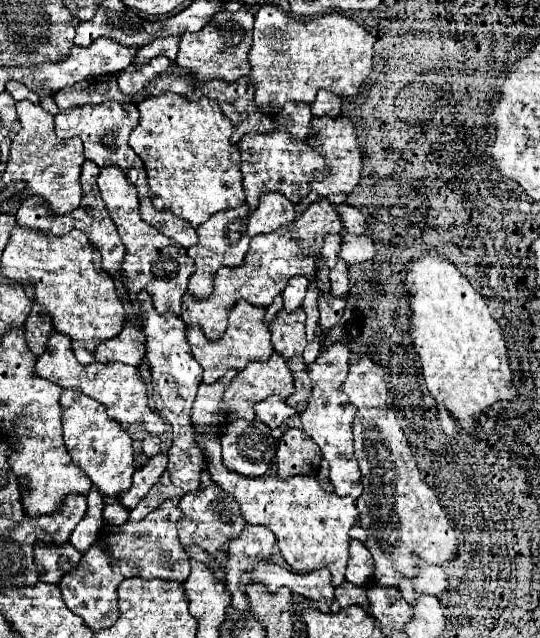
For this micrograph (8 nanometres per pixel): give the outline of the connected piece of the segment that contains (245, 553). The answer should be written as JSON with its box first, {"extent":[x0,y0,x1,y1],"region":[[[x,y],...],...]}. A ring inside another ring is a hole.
{"extent":[226,525,274,611],"region":[[[246,525],[244,533],[236,541],[228,541],[228,573],[226,585],[232,593],[232,607],[236,611],[248,611],[246,585],[254,583],[250,571],[260,561],[270,561],[274,547],[274,533],[262,525]]]}

